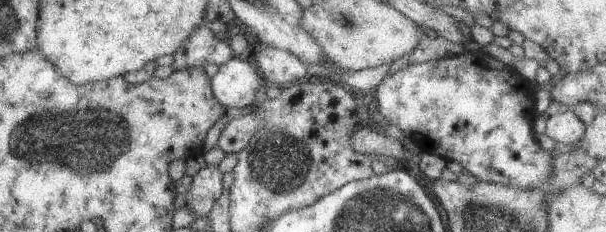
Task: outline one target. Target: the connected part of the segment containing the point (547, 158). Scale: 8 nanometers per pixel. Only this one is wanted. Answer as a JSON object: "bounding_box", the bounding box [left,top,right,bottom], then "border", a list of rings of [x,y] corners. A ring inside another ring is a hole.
{"bounding_box":[375,51,554,188],"border":[[[465,51],[463,54],[456,56],[446,55],[445,58],[439,58],[435,60],[429,60],[419,64],[405,65],[401,70],[397,72],[391,72],[386,74],[381,80],[380,84],[375,87],[375,96],[378,100],[379,112],[385,120],[389,120],[389,124],[394,124],[397,128],[400,128],[402,132],[409,137],[413,143],[415,143],[422,152],[429,152],[429,154],[437,154],[446,161],[459,162],[461,166],[469,174],[475,176],[477,181],[493,182],[493,184],[505,184],[505,186],[519,186],[519,188],[547,188],[547,182],[549,178],[553,176],[553,158],[554,153],[546,151],[541,148],[539,141],[535,139],[533,131],[533,121],[538,116],[535,110],[535,88],[531,87],[531,80],[525,79],[515,68],[504,64],[501,60],[493,57],[490,54],[481,51]]]}

